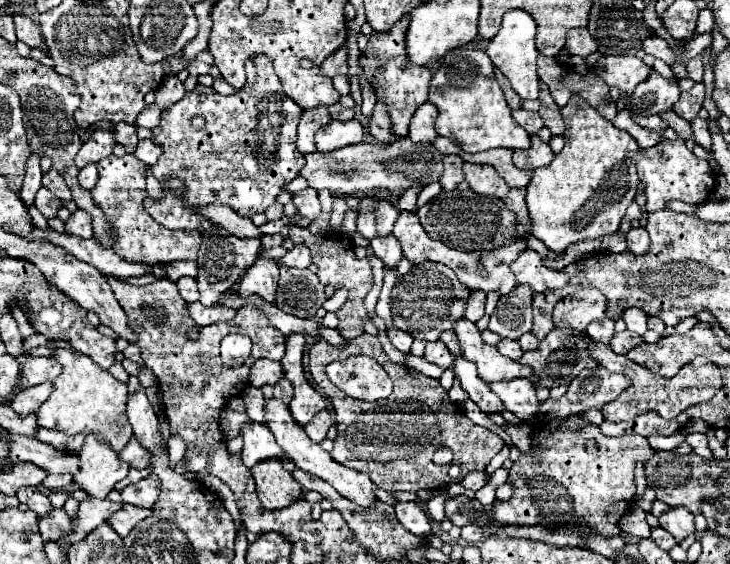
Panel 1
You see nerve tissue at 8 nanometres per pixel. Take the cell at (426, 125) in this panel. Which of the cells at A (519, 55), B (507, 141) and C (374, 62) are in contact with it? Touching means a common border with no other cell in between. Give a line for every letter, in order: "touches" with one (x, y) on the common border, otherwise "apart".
A: apart
B: touches (436, 117)
C: touches (412, 116)

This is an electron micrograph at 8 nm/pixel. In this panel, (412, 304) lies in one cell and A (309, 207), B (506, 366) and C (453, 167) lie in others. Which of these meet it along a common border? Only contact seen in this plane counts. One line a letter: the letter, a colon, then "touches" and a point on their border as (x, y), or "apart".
A: apart
B: touches (456, 322)
C: apart

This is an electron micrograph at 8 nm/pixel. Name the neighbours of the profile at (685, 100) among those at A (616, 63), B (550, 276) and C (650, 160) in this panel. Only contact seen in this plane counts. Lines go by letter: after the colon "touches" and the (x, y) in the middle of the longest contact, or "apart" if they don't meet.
A: apart
B: apart
C: apart

